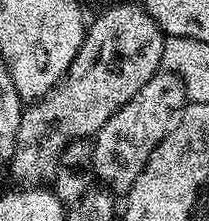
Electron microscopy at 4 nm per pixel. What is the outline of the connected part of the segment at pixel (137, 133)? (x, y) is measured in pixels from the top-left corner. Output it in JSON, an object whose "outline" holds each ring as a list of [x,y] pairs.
{"outline":[[[160,71],[124,107],[100,127],[100,131],[93,138],[94,147],[94,171],[93,176],[98,177],[103,186],[109,188],[115,195],[125,195],[130,192],[132,183],[144,171],[152,151],[168,135],[168,131],[174,126],[183,109],[188,104],[186,88],[177,73]]]}

